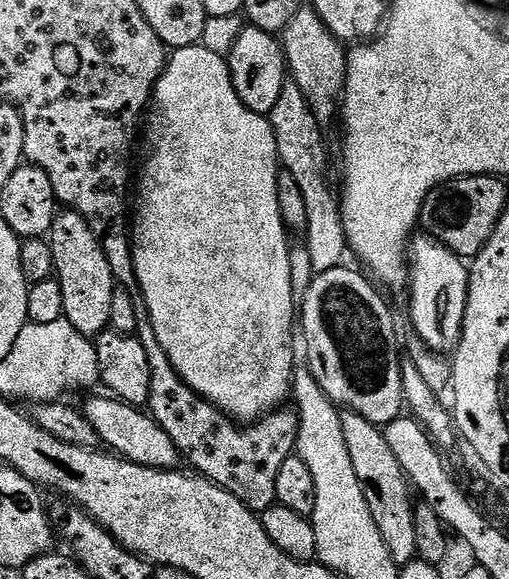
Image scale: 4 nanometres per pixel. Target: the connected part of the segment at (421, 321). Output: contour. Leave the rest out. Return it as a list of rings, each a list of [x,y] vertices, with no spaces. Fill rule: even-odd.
[[[418,234],[408,244],[408,293],[413,335],[423,340],[431,352],[453,353],[458,347],[464,326],[464,310],[468,302],[470,274],[463,257],[448,250],[438,240]]]

